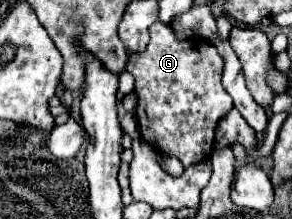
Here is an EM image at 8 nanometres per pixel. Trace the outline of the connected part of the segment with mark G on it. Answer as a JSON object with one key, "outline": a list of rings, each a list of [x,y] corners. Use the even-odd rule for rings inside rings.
{"outline":[[[155,21],[149,29],[151,41],[143,53],[129,53],[129,61],[125,71],[135,77],[135,93],[137,93],[137,121],[141,137],[159,149],[165,155],[177,157],[185,167],[207,161],[215,149],[215,129],[217,123],[233,109],[231,95],[221,85],[223,59],[217,49],[205,41],[203,37],[177,39],[173,29],[161,21]]]}

